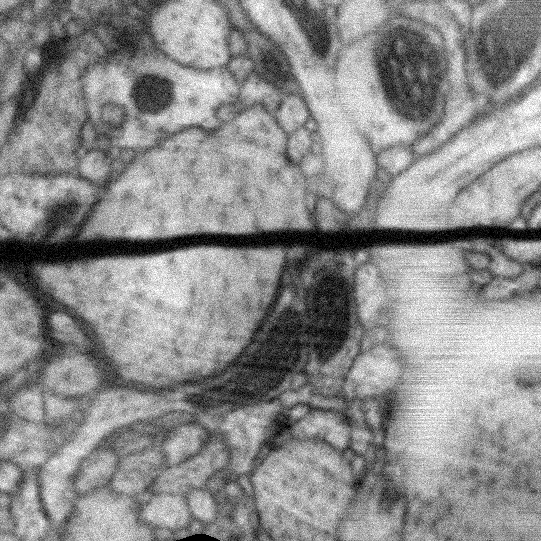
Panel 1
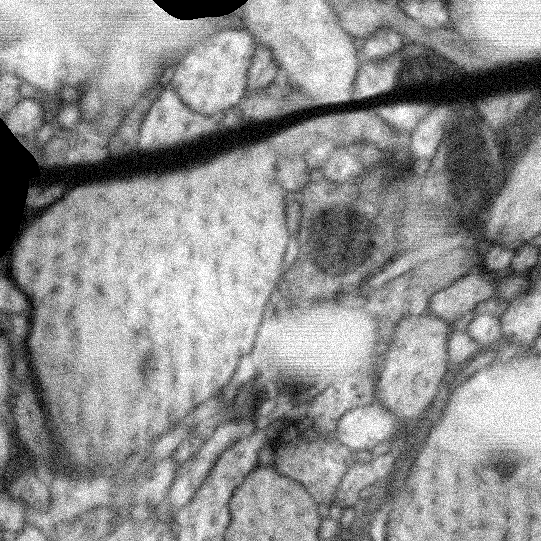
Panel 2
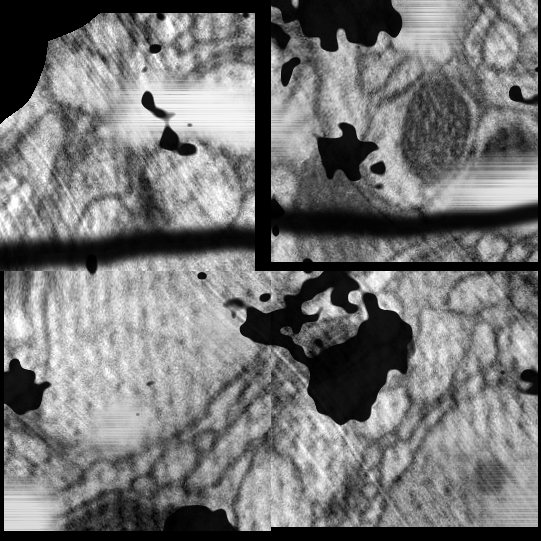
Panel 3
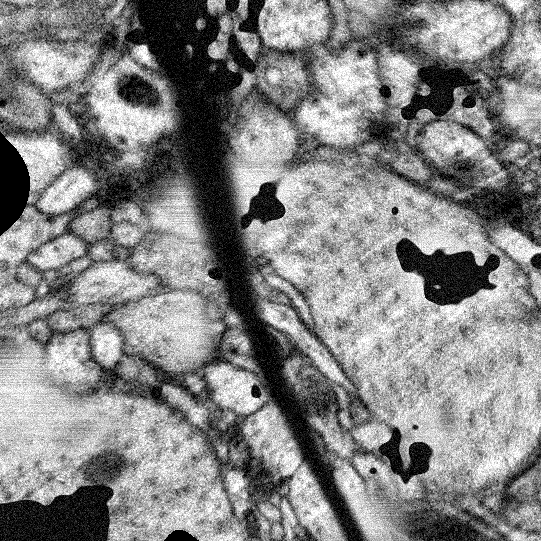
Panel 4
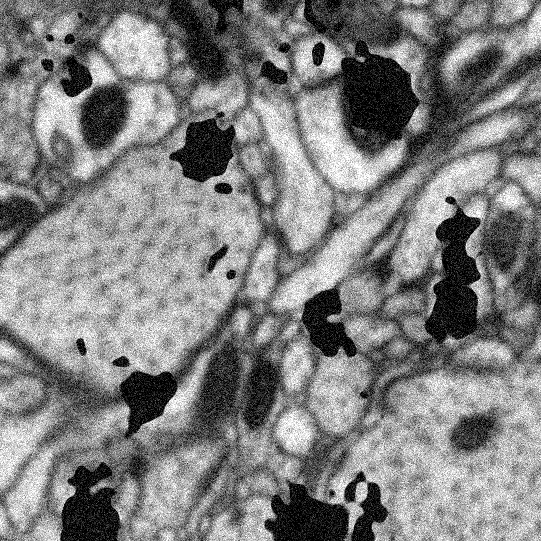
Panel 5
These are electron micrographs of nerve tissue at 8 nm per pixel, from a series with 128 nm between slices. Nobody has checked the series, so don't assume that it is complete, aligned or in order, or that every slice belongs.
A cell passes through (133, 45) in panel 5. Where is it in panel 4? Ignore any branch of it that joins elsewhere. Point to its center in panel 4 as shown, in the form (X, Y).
(292, 17)

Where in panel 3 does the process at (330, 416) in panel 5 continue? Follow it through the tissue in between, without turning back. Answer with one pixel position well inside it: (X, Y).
(431, 368)

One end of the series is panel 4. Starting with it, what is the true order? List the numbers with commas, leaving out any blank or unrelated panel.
4, 3, 2, 1, 5

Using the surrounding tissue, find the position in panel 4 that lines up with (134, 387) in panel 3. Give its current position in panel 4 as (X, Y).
(441, 360)

